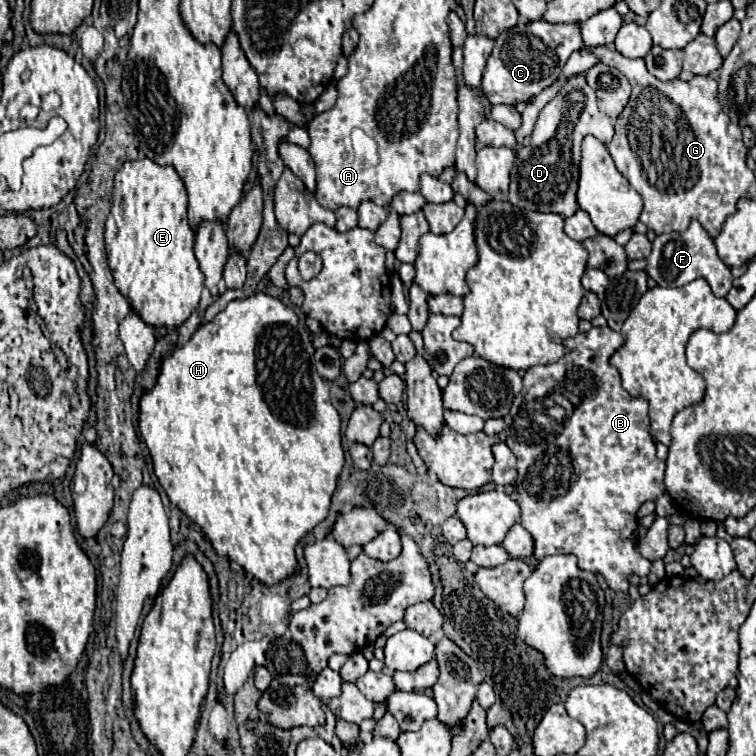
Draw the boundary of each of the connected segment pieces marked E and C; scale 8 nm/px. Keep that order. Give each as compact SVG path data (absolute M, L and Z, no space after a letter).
M148 158L122 164L116 172L104 242L116 288L130 298L146 324L170 330L188 320L200 302L204 274L194 256L186 188L172 166L160 166Z
M544 20L520 22L496 38L484 70L482 90L492 104L514 106L518 102L530 102L560 76L570 54L580 48L580 24L548 24Z

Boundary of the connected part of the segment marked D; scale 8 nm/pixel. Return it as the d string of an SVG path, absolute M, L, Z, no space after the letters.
M576 74L568 78L560 92L542 108L528 148L524 146L518 150L512 168L508 202L532 212L554 212L560 216L572 216L578 210L576 190L580 144L588 134L608 144L614 136L614 126L612 120L598 110L596 94L588 86L586 76Z

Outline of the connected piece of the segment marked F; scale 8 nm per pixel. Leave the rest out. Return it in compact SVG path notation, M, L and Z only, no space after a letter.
M692 220L690 228L682 234L670 232L656 238L652 242L652 254L646 258L646 272L658 282L658 286L684 286L696 278L704 278L718 298L724 298L728 294L734 280L730 268L718 258L714 240L708 236L698 220Z

